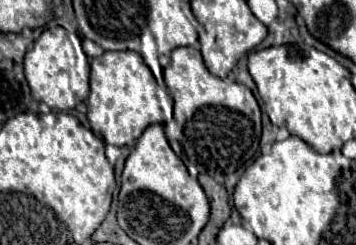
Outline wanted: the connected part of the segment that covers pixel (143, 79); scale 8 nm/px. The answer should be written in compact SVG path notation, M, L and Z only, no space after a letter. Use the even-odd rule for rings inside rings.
M105 52L90 62L90 94L86 100L87 118L91 130L105 140L105 144L133 148L143 130L151 124L161 124L165 135L171 134L175 102L169 88L161 87L151 70L143 64L137 52Z

